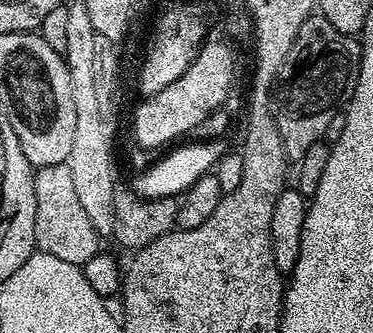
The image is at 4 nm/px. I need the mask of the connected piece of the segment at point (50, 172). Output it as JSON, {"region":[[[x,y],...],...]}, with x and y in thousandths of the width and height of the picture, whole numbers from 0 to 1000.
{"region":[[[182,492],[166,495],[113,495],[88,517],[91,538],[91,718],[97,721],[97,748],[123,766],[147,766],[174,790],[198,790],[223,802],[257,760],[271,757],[273,715],[260,700],[252,670],[241,670],[241,655],[231,649],[231,631],[220,625],[217,604],[209,601],[198,565],[198,526],[188,526]]]}

